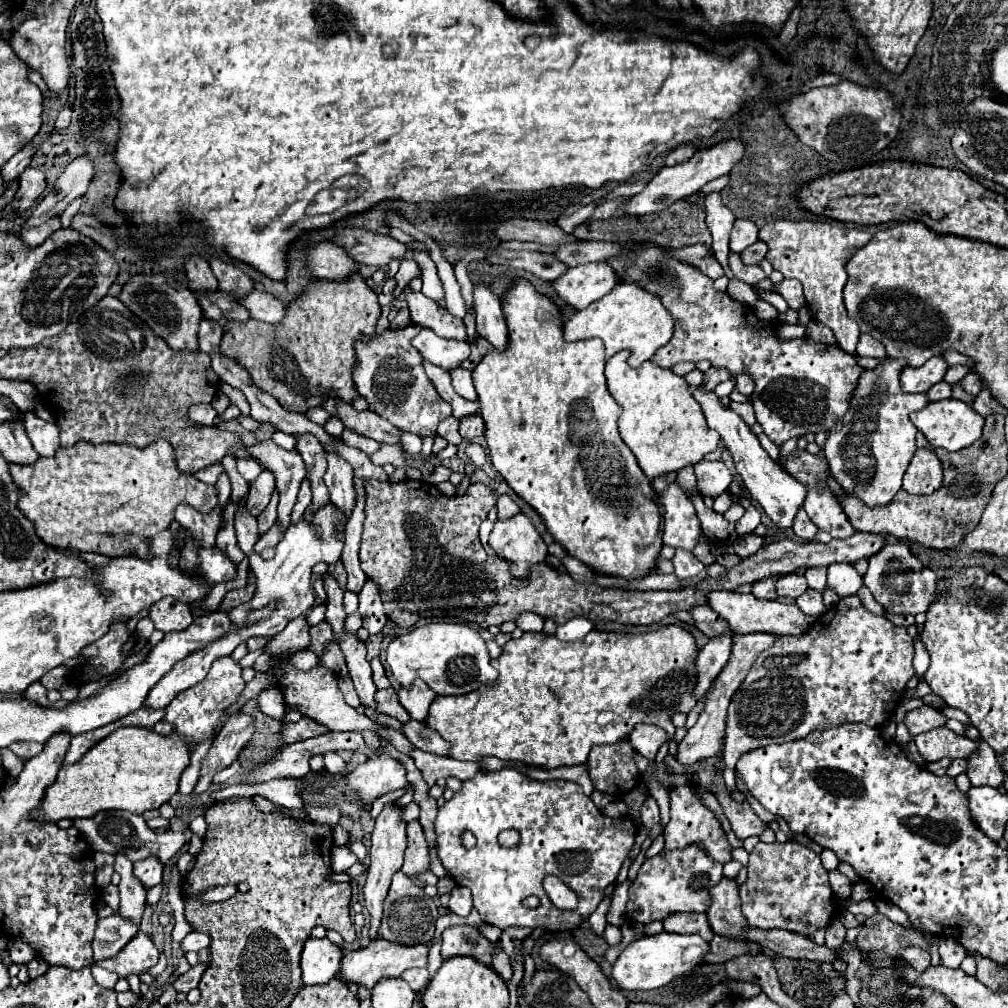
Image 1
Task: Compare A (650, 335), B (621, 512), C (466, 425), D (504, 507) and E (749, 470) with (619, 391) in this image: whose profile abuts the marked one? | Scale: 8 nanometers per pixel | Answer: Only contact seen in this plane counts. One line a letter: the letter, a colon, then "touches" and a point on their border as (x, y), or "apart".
A: touches (628, 358)
B: touches (617, 423)
C: apart
D: apart
E: touches (704, 415)

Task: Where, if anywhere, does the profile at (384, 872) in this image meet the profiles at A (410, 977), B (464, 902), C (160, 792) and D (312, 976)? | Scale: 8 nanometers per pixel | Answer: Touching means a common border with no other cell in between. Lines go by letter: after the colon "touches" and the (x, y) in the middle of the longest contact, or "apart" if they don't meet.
A: apart
B: apart
C: apart
D: apart

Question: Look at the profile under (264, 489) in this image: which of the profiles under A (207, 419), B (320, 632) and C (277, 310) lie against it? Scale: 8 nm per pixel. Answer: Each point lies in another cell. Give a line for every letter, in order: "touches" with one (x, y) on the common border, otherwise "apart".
A: apart
B: apart
C: apart

